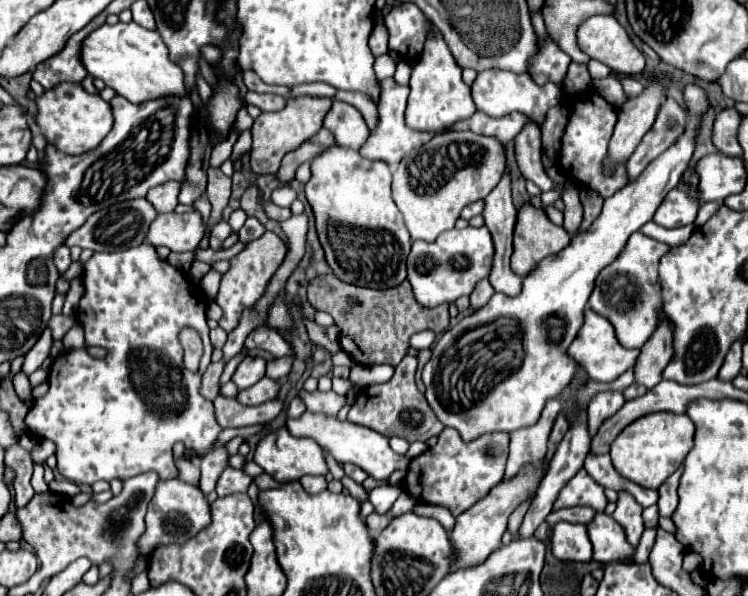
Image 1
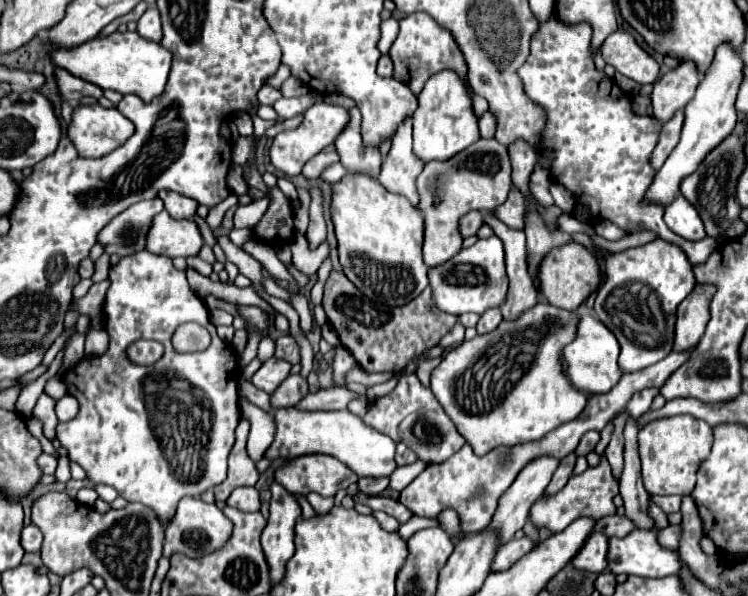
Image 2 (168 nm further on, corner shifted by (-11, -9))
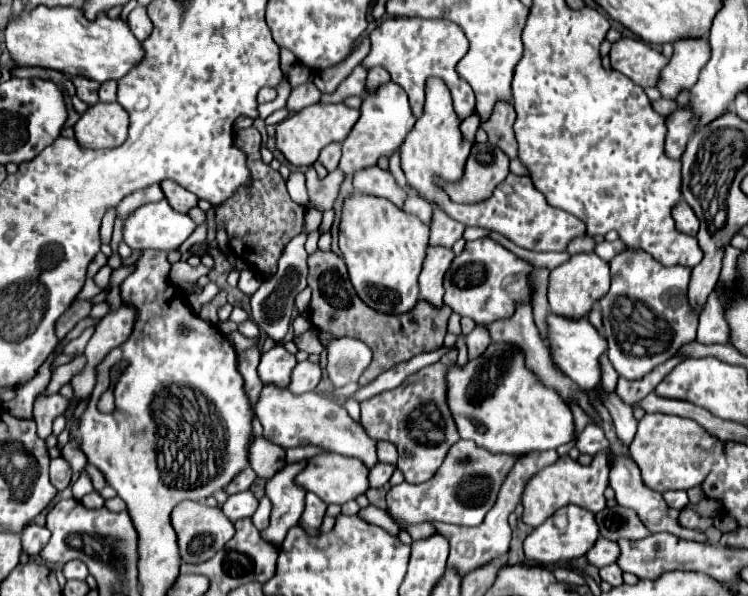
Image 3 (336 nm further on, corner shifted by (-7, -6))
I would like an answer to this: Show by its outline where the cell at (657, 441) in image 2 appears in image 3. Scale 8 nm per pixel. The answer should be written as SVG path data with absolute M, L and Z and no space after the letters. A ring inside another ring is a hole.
M645 414L637 424L637 434L629 446L629 456L641 470L643 482L657 490L689 490L701 486L713 464L724 458L724 443L715 440L693 420L669 414Z

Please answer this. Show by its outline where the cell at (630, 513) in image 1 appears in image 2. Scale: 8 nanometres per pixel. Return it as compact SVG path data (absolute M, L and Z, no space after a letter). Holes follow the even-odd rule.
M629 419L625 425L625 467L623 475L619 479L619 493L625 501L625 511L629 519L635 519L635 525L639 529L653 529L651 517L647 515L647 499L649 493L643 487L641 481L641 461L637 453L637 425L635 419Z

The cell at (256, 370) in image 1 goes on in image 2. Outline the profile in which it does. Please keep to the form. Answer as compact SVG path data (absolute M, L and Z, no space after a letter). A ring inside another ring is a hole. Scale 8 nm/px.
M271 357L271 359L267 359L267 361L261 365L261 369L253 375L251 383L253 383L257 389L265 391L265 393L273 393L273 391L283 383L283 379L289 375L289 369L291 369L291 365L289 365L287 361L281 361L281 359Z

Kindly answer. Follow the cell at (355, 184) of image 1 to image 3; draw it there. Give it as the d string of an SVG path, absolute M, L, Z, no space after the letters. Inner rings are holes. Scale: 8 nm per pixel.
M353 194L343 204L339 248L349 268L349 280L361 300L383 314L405 314L419 300L417 278L429 244L429 228L389 200Z

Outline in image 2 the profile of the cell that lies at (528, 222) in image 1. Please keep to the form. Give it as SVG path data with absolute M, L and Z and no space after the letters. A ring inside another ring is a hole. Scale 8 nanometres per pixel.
M569 241L565 245L559 245L557 249L551 249L539 263L539 293L545 295L549 303L561 309L577 309L591 291L597 289L601 283L601 273L597 259L591 255L591 251L575 241Z

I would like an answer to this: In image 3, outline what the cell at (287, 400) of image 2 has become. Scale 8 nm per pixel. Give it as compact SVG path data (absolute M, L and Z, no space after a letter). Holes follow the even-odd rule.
M305 360L293 368L289 390L293 394L305 394L305 392L315 390L319 382L321 382L321 366Z

